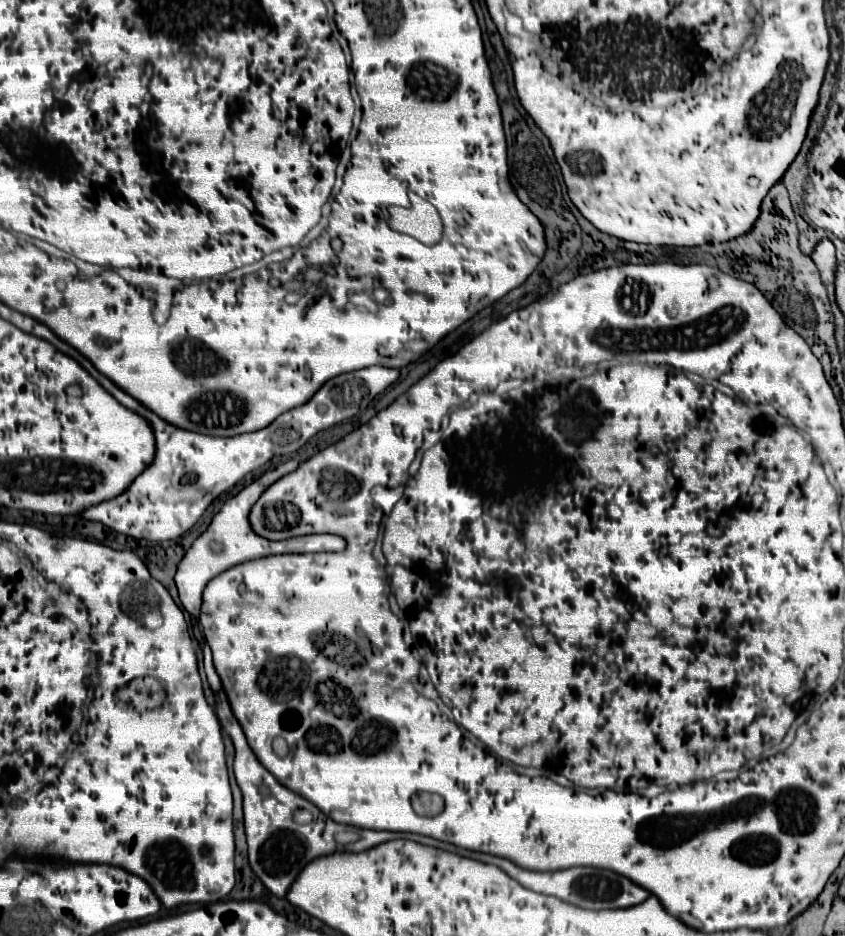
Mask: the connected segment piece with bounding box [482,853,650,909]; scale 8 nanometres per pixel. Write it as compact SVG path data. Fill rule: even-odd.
M482 853L482 861L498 865L502 871L506 871L512 879L516 879L520 885L524 885L530 891L544 893L544 895L554 895L562 901L568 901L568 903L584 907L584 909L622 909L622 907L638 905L638 903L642 903L644 899L650 897L650 893L646 889L632 883L628 877L618 875L618 873L608 871L608 869L570 867L570 869L562 869L562 871L530 871L530 869L518 867L510 859L488 855L488 853Z

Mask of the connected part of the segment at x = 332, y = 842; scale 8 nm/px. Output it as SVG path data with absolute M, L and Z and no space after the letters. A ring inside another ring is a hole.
M216 689L214 693L216 693L216 715L220 719L220 725L232 737L232 743L236 747L234 775L236 775L238 787L242 789L242 797L244 797L244 827L246 827L246 837L248 837L248 863L252 871L260 877L260 881L276 897L284 897L288 893L296 875L314 857L328 855L334 851L366 851L370 847L376 847L380 843L394 839L394 833L390 831L370 831L370 829L358 829L358 827L336 823L330 817L326 817L314 803L302 799L298 793L280 785L262 767L262 763L256 759L250 745L246 743L242 727L232 715L224 689ZM296 809L308 809L314 815L312 825L298 825L294 821ZM344 839L348 841L344 843Z

